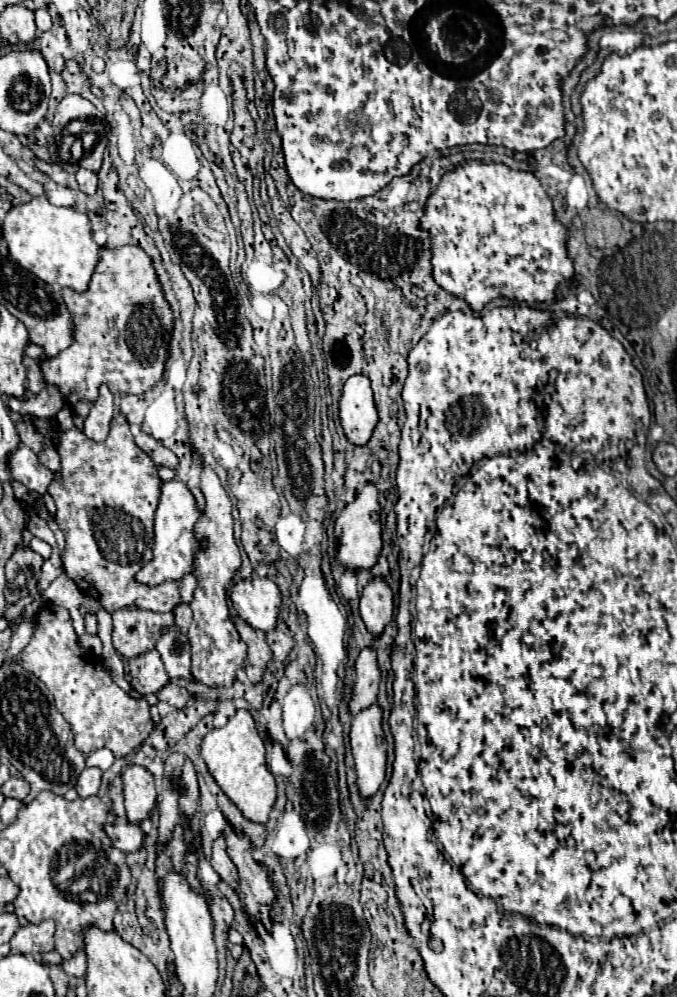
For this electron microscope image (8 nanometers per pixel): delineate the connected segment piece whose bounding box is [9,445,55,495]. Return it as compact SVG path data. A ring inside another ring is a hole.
M19 445L17 451L11 453L9 473L11 473L11 479L23 483L31 491L37 491L39 495L43 495L47 491L47 487L55 475L51 469L41 465L39 457L25 445Z

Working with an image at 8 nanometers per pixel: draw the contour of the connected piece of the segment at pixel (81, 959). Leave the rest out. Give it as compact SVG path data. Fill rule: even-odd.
M79 951L79 953L75 953L69 961L63 961L63 969L65 969L67 975L85 979L85 973L87 973L87 959L85 959L85 953Z

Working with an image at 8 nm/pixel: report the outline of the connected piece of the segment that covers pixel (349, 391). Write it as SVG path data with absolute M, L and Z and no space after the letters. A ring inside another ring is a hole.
M357 373L345 381L339 401L339 417L345 435L353 445L365 445L369 441L379 417L367 375Z

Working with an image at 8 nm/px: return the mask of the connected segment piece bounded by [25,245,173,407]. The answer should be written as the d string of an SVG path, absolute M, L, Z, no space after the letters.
M103 247L89 289L77 293L65 287L61 297L73 317L73 343L55 357L45 357L41 345L27 343L25 355L39 361L45 383L55 385L69 407L79 401L95 403L101 385L107 385L111 393L139 395L161 381L173 335L173 311L157 279L153 259L141 247Z

